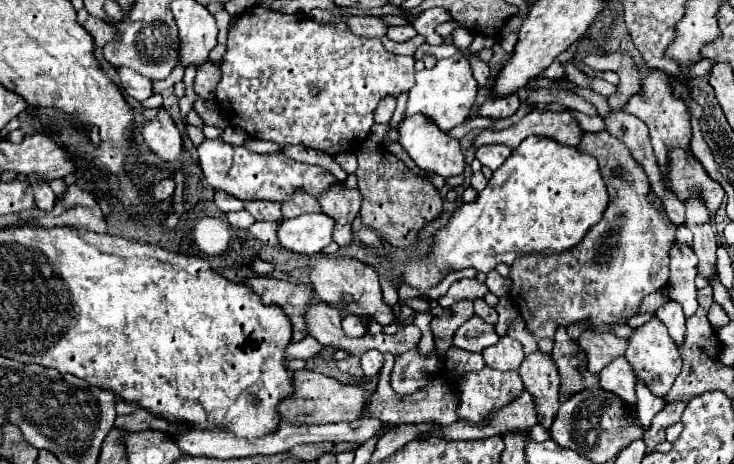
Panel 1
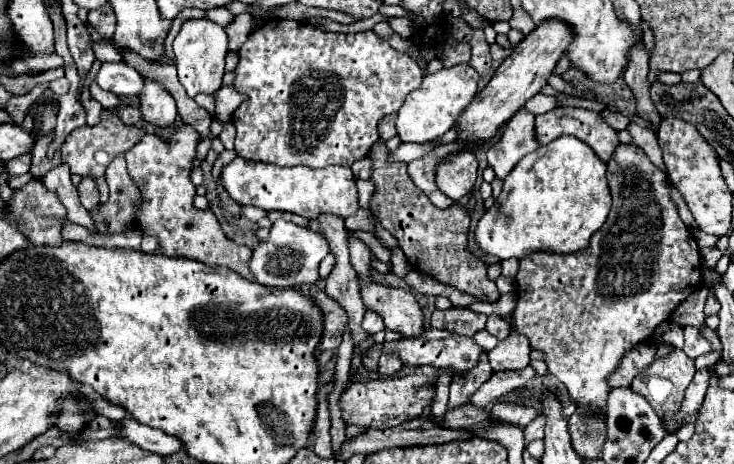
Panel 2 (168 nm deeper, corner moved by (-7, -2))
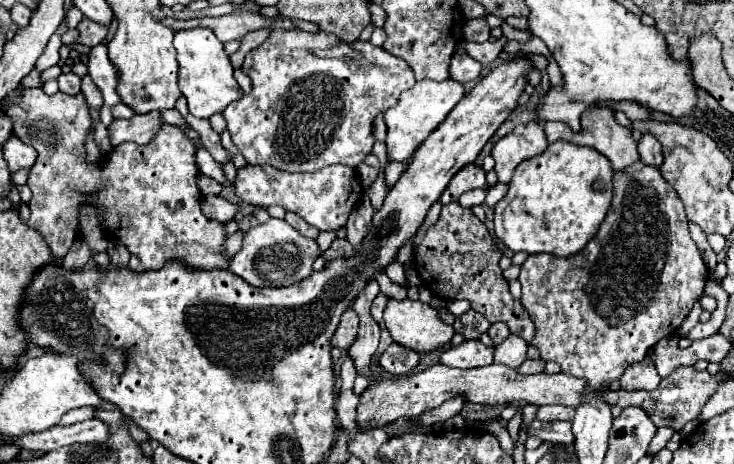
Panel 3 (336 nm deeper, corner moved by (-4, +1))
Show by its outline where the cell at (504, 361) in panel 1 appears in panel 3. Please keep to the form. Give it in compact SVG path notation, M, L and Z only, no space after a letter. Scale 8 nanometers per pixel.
M510 334L504 342L494 346L494 362L506 364L510 368L518 368L526 360L526 350L528 350L528 344L524 342L524 338Z

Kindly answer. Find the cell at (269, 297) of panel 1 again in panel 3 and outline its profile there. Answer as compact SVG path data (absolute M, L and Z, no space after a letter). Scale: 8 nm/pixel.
M350 308L350 310L344 310L342 318L340 318L340 324L332 336L332 346L340 348L340 350L348 350L356 338L356 332L358 332L358 316L356 312Z

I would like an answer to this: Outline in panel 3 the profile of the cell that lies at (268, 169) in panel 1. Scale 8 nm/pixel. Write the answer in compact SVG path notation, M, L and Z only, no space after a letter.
M244 166L238 168L234 180L234 192L242 202L252 206L270 206L278 204L290 212L302 216L308 224L318 230L338 230L346 224L348 214L352 212L356 200L362 196L362 186L356 178L356 170L350 166L328 166L318 170L316 174L290 174L276 170L274 166Z

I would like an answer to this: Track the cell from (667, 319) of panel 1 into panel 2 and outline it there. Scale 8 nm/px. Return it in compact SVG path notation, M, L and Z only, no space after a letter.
M685 327L683 331L685 331L685 347L683 347L683 351L685 351L687 357L697 359L697 355L703 355L703 353L711 351L707 339L699 333L699 329L695 329L695 327Z

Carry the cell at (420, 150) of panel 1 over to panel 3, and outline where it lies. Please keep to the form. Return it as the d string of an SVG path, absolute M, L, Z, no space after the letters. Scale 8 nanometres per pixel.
M466 164L462 170L456 172L456 176L452 176L450 184L446 186L446 190L442 192L440 196L440 202L442 204L448 204L448 202L454 202L458 200L464 192L468 190L474 190L474 188L488 188L486 184L486 174L480 166L476 164Z

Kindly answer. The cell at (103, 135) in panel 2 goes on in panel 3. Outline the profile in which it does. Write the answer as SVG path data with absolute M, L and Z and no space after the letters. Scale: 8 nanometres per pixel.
M148 112L148 114L138 114L130 120L114 120L108 126L108 136L110 144L116 148L124 142L134 142L134 144L146 144L156 130L160 128L160 112Z

